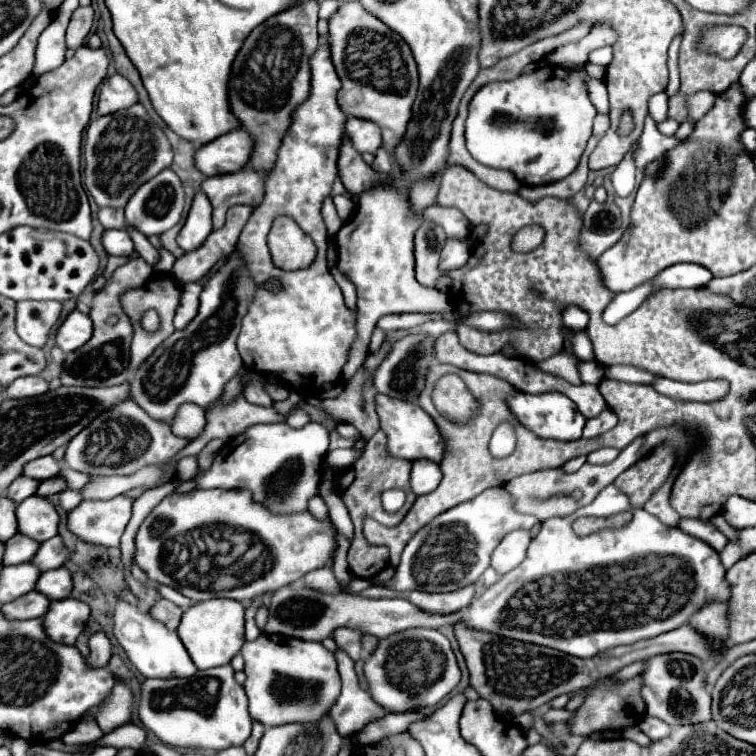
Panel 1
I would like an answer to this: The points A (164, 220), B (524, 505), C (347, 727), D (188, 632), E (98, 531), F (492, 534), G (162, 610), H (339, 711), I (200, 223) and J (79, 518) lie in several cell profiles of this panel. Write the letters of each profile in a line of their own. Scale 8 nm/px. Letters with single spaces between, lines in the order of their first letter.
A
B
C H
D
E J
F
G
I

